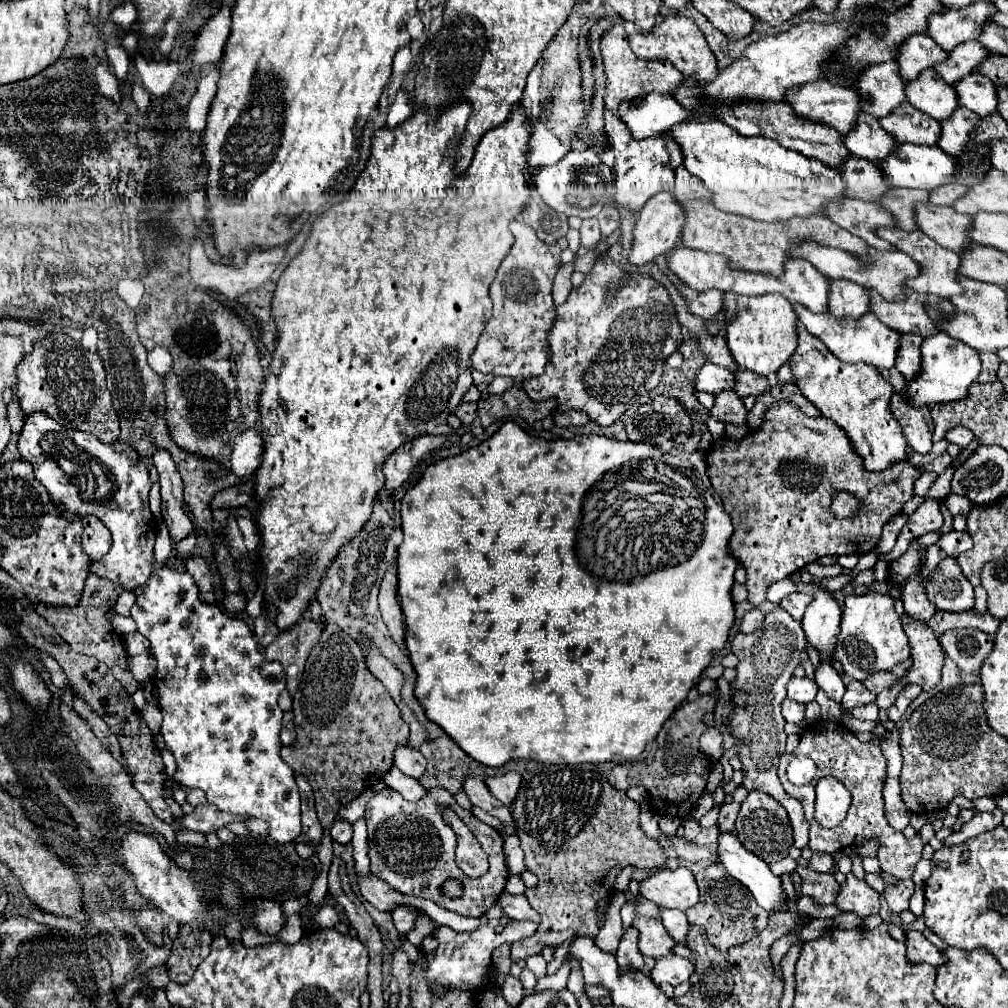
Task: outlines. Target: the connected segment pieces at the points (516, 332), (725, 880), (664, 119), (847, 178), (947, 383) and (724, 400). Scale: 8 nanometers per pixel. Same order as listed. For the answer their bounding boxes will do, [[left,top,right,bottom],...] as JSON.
[[471,220,561,380],[685,864,769,952],[619,92,689,140],[839,156,889,202],[899,332,981,406],[709,390,747,424]]

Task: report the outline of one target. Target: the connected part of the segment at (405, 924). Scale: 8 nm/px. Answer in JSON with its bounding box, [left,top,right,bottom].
[393,908,419,934]

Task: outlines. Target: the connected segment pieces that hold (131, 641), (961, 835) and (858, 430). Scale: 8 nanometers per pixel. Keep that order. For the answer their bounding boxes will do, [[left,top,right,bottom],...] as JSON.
[[125,632,149,656],[943,808,1005,846],[791,320,907,472]]

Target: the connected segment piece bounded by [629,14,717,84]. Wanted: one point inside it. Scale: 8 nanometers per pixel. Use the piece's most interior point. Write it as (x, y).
(677, 39)

